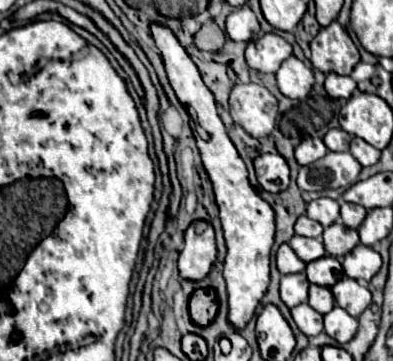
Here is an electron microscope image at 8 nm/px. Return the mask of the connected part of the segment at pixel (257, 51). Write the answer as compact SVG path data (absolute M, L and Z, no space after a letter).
M266 33L246 47L248 67L260 73L276 73L280 63L292 55L292 45L276 33Z

